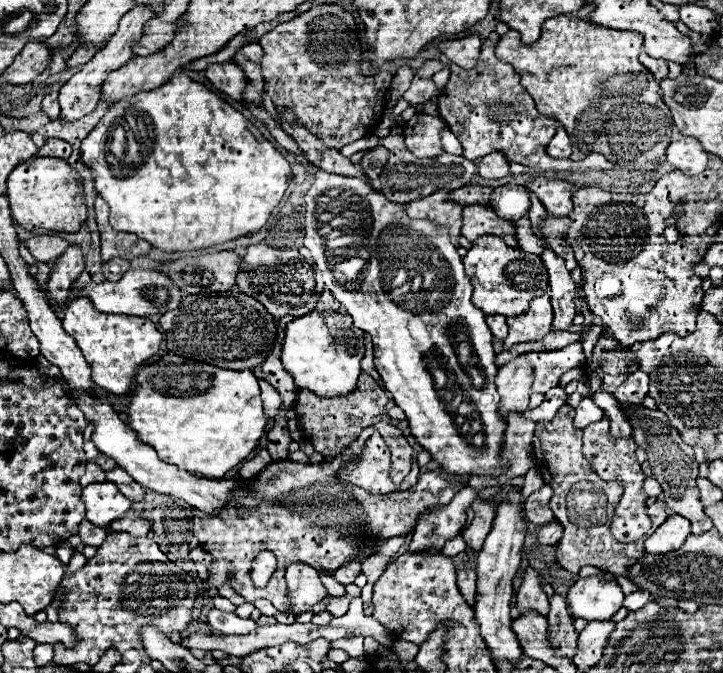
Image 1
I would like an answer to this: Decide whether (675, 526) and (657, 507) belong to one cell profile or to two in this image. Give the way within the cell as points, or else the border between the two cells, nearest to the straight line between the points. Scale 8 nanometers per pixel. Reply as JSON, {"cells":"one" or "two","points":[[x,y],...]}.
{"cells":"two","points":[[652,533],[662,523],[666,522],[670,513]]}

